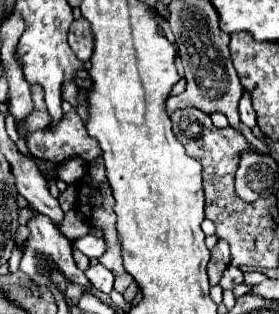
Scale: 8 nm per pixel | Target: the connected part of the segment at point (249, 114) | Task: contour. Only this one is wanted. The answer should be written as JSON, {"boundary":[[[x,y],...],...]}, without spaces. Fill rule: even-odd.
{"boundary":[[[243,94],[241,102],[239,102],[239,118],[241,118],[241,122],[243,122],[245,126],[249,126],[249,128],[253,128],[253,126],[257,124],[257,120],[255,120],[255,110],[253,110],[251,100],[247,98],[247,94]]]}

